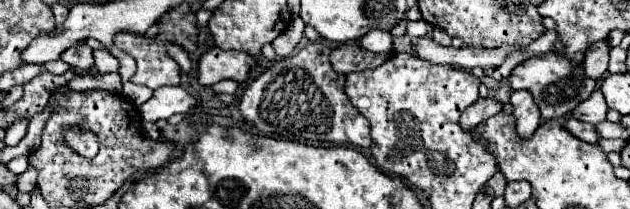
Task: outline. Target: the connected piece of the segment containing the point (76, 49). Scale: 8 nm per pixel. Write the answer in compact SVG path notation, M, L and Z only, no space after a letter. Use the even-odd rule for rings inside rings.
M73 45L67 51L61 53L61 59L71 65L71 69L77 71L89 71L95 65L93 59L93 49L87 45Z

